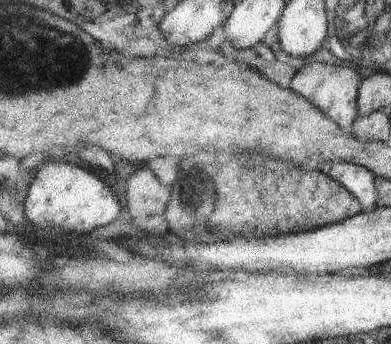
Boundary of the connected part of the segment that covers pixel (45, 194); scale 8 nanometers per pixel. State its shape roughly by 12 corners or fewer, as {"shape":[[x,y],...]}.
{"shape":[[66,162],[40,168],[32,227],[84,237],[119,219],[118,190]]}

